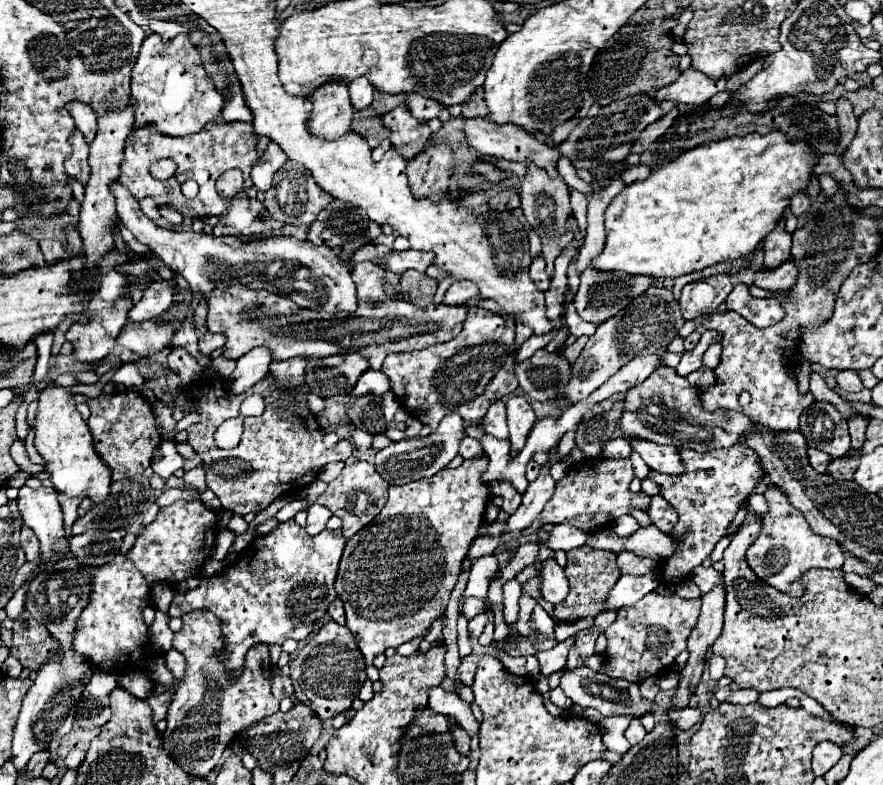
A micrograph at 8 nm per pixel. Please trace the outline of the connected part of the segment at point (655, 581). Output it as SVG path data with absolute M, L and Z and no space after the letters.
M650 571L644 577L630 577L630 575L622 575L616 583L616 587L612 587L608 599L604 601L604 611L608 609L620 609L624 605L636 603L638 599L642 599L646 593L654 591L660 585L658 573Z

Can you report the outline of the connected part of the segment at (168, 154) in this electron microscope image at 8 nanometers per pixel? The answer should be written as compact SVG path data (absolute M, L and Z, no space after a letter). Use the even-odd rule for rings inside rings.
M208 123L202 131L184 137L160 134L154 125L132 130L130 137L126 139L126 149L124 149L122 185L136 199L152 197L160 207L166 205L174 207L184 217L208 217L208 215L220 217L228 209L232 199L224 199L216 193L216 179L228 169L240 169L244 173L244 187L238 195L246 197L246 191L254 187L250 179L250 167L254 167L254 163L260 159L260 153L256 151L256 139L258 137L254 135L252 123L224 123L224 125L216 125L216 129L214 123ZM160 159L174 159L178 165L176 173L166 181L158 181L150 175L150 165L154 165ZM186 179L194 179L200 185L200 191L194 199L186 199L180 191L180 185Z

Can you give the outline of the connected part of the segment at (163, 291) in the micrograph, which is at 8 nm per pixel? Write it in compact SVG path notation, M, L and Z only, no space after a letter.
M156 279L150 283L150 287L144 289L142 299L128 311L128 317L132 321L148 321L156 319L160 313L164 313L174 301L174 287L170 281Z

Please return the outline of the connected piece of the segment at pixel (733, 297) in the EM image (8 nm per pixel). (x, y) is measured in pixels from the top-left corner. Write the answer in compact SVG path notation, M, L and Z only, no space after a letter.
M744 283L736 285L724 303L730 311L740 313L758 327L770 327L784 317L784 311L776 299L756 299L748 293Z

